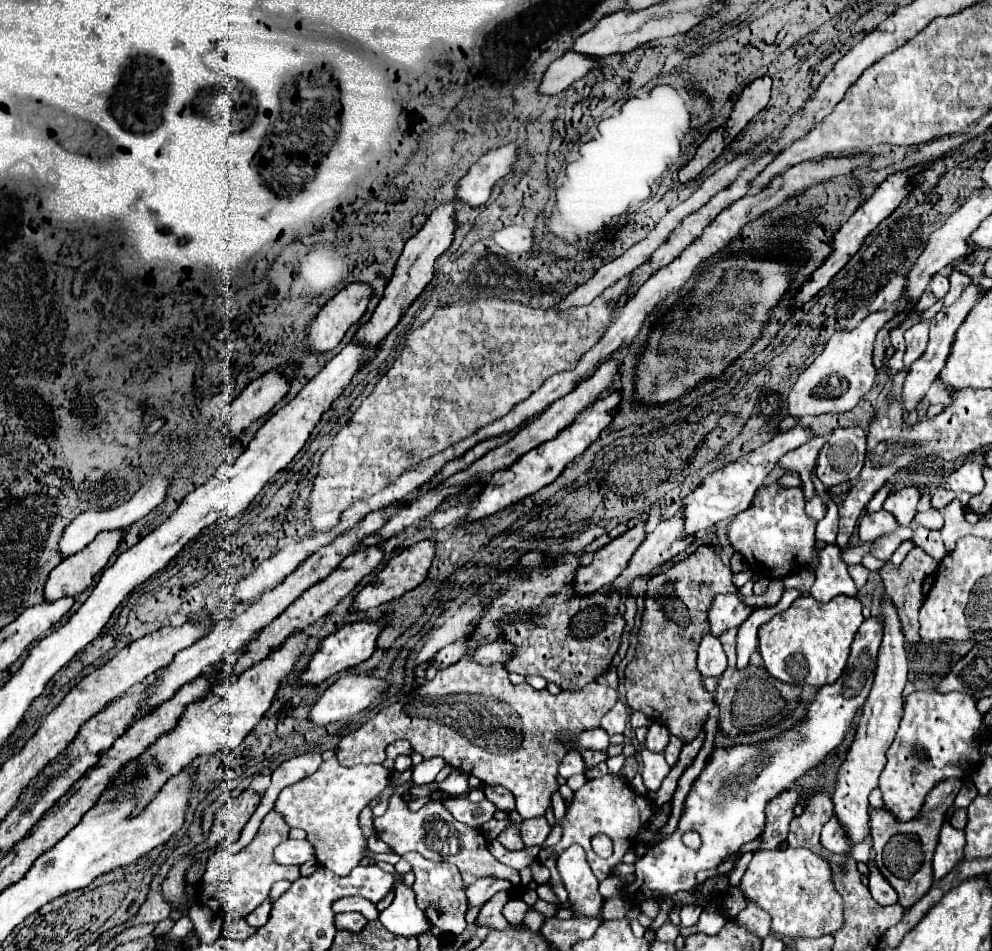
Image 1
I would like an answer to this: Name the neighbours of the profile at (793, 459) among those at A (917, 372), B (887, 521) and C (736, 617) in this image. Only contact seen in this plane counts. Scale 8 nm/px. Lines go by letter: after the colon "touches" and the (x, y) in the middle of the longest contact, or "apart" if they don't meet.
A: apart
B: apart
C: apart

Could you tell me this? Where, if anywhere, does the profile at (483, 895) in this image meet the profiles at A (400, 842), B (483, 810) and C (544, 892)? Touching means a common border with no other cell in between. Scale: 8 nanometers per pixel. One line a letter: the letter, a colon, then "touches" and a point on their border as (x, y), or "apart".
A: touches (494, 877)
B: apart
C: apart

